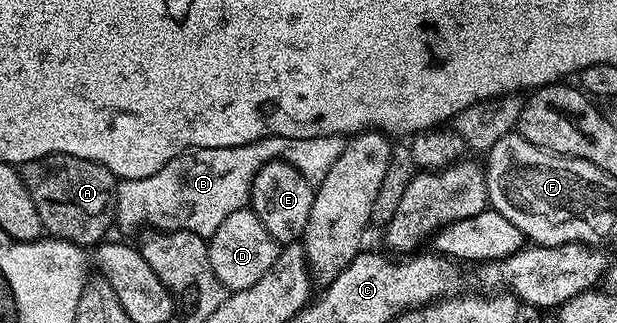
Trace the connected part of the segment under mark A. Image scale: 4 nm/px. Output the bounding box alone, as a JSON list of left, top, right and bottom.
[19,155,118,249]

